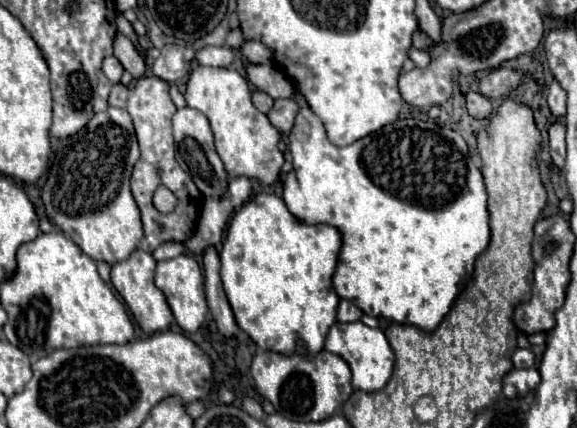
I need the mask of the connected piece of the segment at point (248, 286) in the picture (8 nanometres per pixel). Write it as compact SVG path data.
M260 193L252 197L242 209L232 217L222 244L222 283L226 297L232 305L234 319L238 327L250 335L250 339L274 353L294 355L298 341L302 341L308 357L314 357L324 349L324 339L330 325L336 321L336 307L340 297L332 287L332 275L336 269L336 259L342 247L342 239L336 227L330 225L304 225L294 219L286 209L284 201L276 195Z

